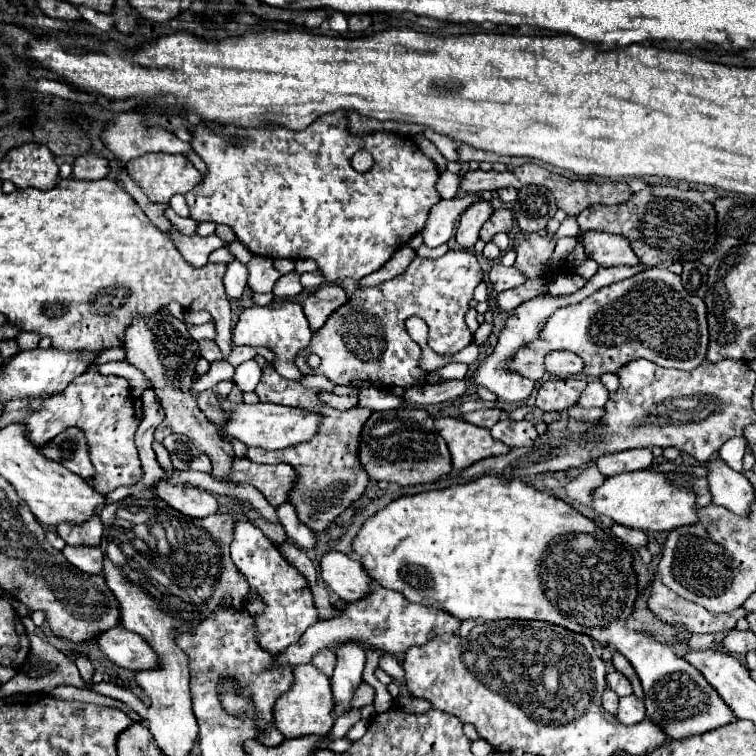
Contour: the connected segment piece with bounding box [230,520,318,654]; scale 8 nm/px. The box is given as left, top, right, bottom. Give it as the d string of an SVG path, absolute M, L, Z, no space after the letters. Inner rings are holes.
M248 520L236 522L230 554L234 564L238 566L238 570L246 576L250 584L250 592L244 598L244 604L252 596L260 596L266 602L264 614L254 616L254 622L258 628L256 638L260 646L272 654L284 652L290 644L296 644L302 638L308 626L312 626L318 620L312 592L308 588L306 578L292 564L288 564L284 556L280 554L280 550L272 542L268 542L268 538L264 538L262 530L258 526L252 526L252 522Z

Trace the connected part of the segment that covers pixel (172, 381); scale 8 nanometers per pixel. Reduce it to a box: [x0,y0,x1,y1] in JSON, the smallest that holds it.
[124,308,234,482]

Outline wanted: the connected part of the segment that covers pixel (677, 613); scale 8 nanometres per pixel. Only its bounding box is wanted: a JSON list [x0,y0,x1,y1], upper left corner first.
[648,578,746,634]

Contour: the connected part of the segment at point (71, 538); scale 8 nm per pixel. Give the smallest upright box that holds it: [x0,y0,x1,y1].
[56,514,102,546]

